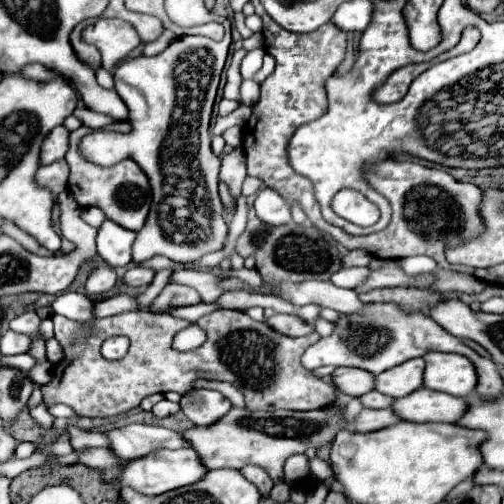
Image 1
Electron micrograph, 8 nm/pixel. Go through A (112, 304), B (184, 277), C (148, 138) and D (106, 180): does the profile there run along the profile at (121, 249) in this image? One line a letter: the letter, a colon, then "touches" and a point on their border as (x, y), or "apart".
A: apart
B: apart
C: touches (132, 246)
D: touches (120, 225)

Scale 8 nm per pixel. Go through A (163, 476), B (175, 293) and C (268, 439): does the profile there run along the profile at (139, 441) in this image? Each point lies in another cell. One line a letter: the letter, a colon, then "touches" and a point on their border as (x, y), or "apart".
A: touches (160, 448)
B: apart
C: touches (186, 439)

